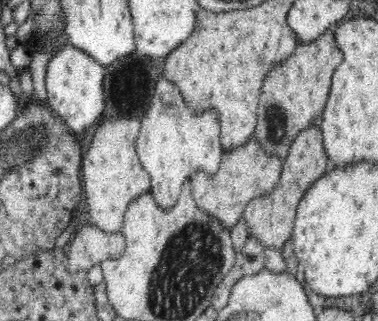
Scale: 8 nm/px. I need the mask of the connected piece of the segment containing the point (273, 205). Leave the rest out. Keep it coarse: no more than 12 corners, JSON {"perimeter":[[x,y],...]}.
{"perimeter":[[321,128],[292,142],[278,184],[243,212],[249,234],[282,251],[296,208],[331,166]]}

